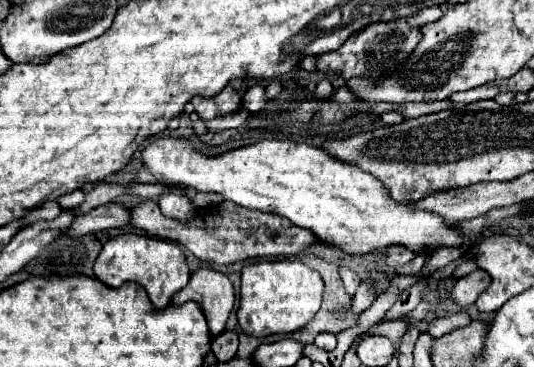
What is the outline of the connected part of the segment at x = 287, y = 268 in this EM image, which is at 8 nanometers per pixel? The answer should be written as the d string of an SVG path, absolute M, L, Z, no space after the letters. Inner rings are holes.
M297 259L257 261L245 265L241 271L241 301L237 319L241 329L253 337L267 337L273 333L293 333L305 327L319 311L323 299L321 275Z

